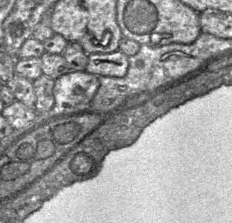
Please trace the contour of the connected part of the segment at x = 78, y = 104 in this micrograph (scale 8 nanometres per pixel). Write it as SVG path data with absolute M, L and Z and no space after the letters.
M69 71L54 81L54 105L45 113L36 113L34 126L53 117L88 111L99 87L98 75Z

